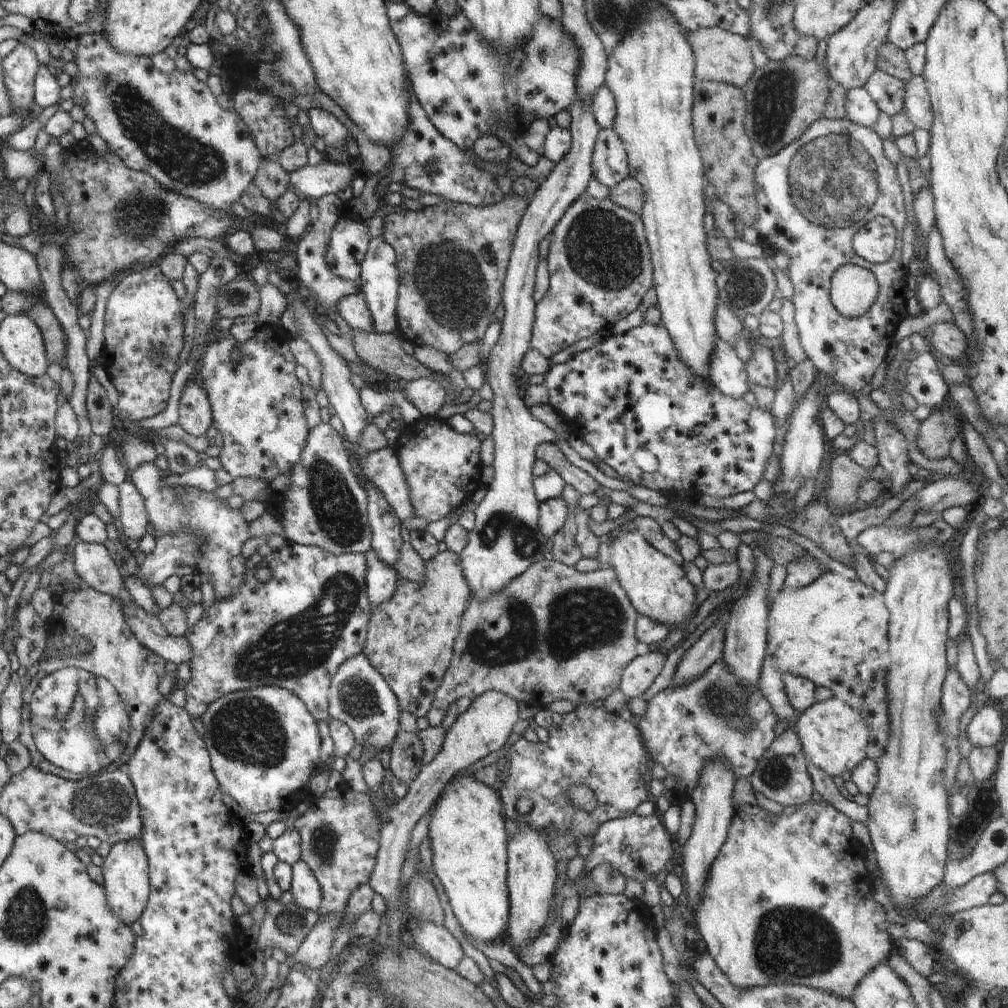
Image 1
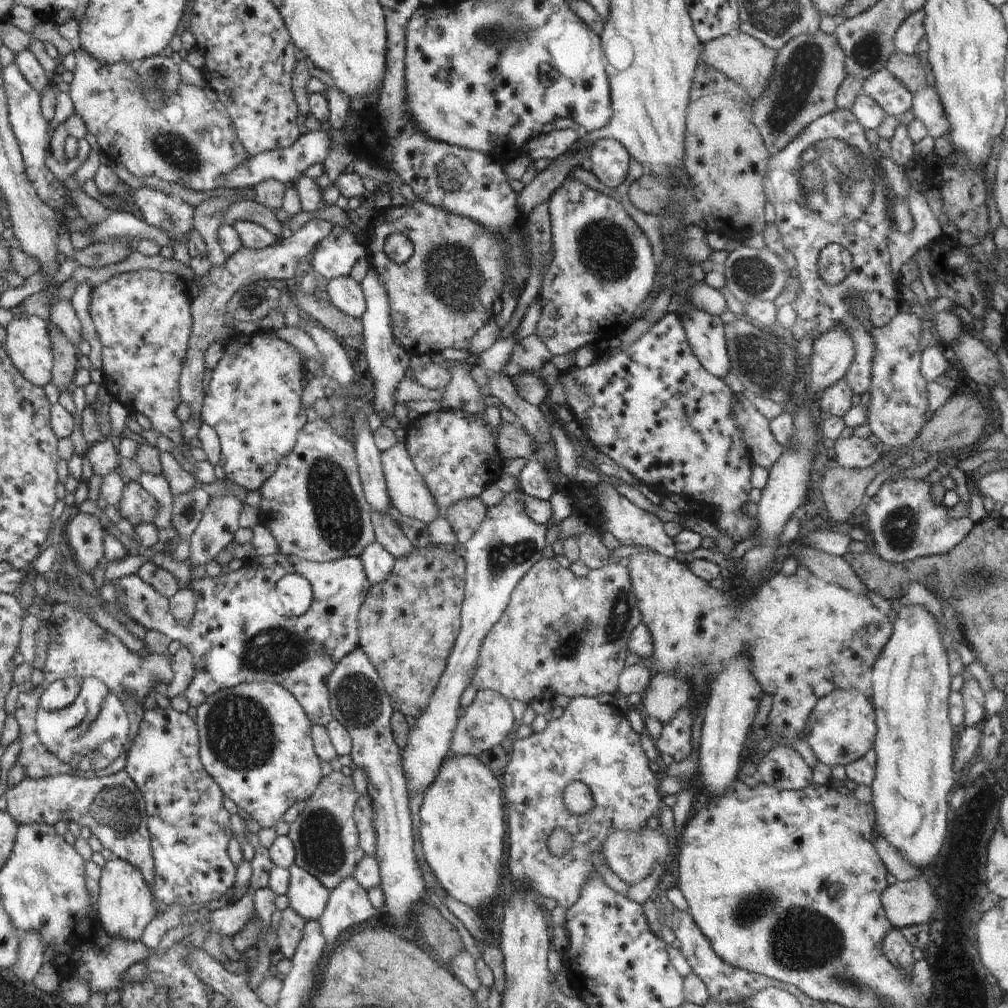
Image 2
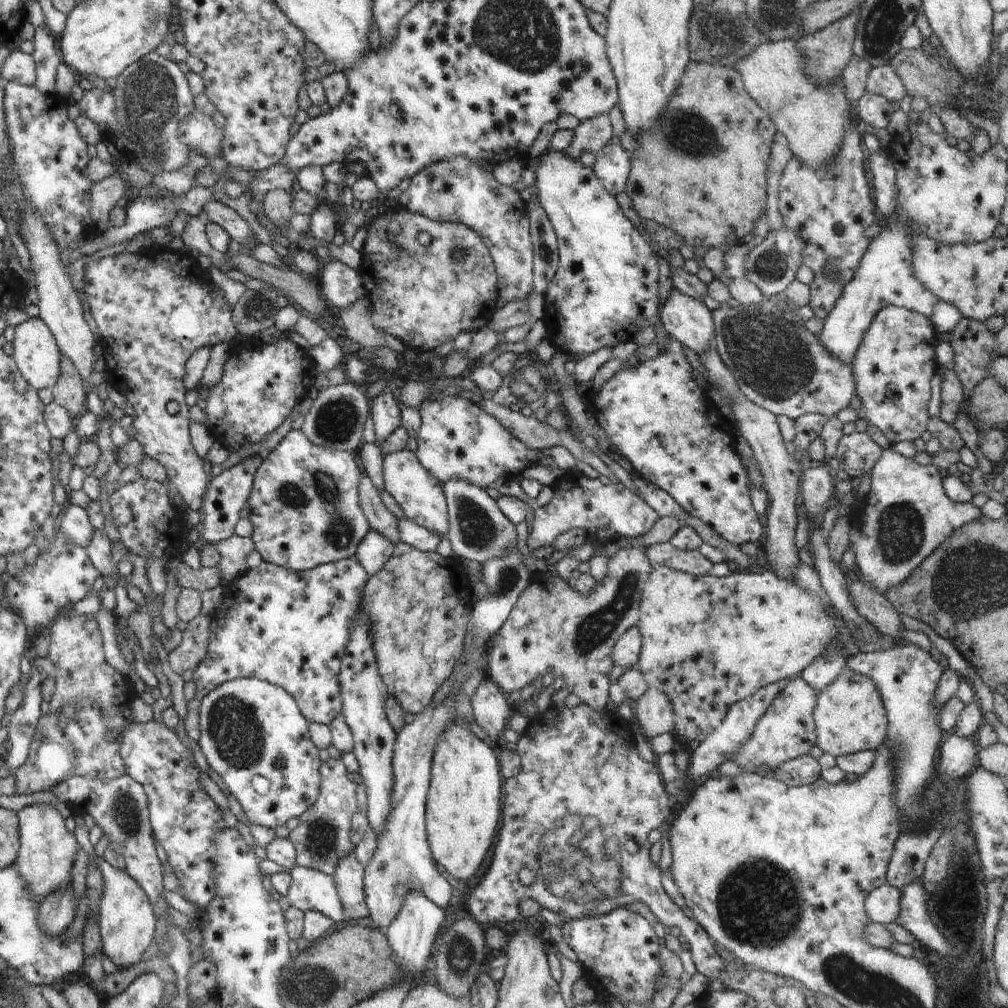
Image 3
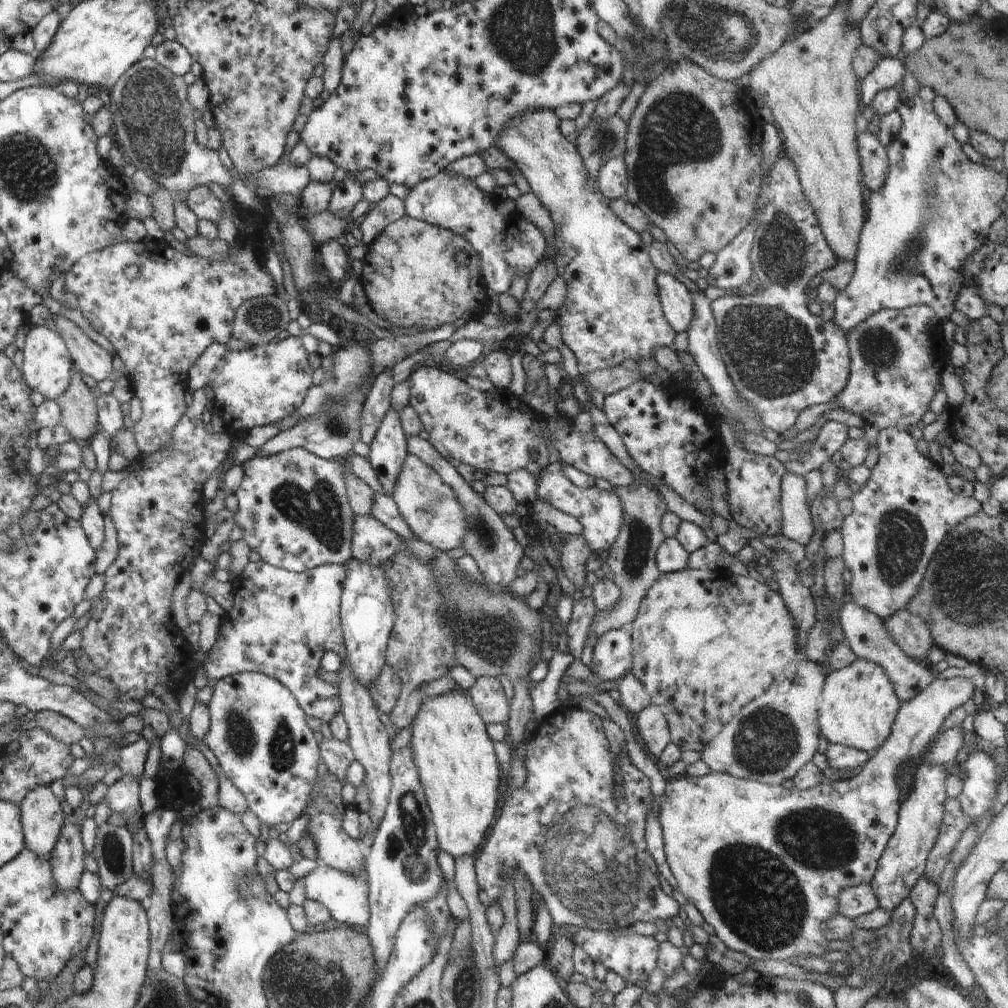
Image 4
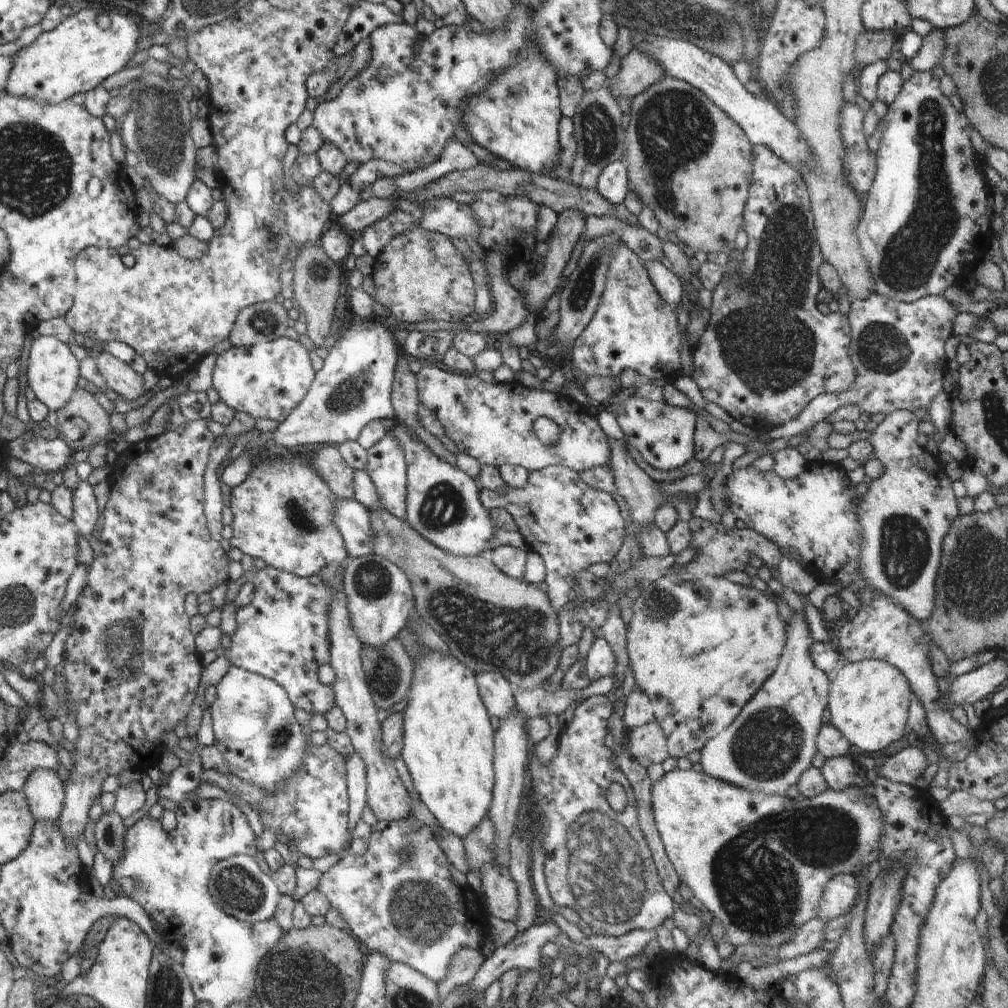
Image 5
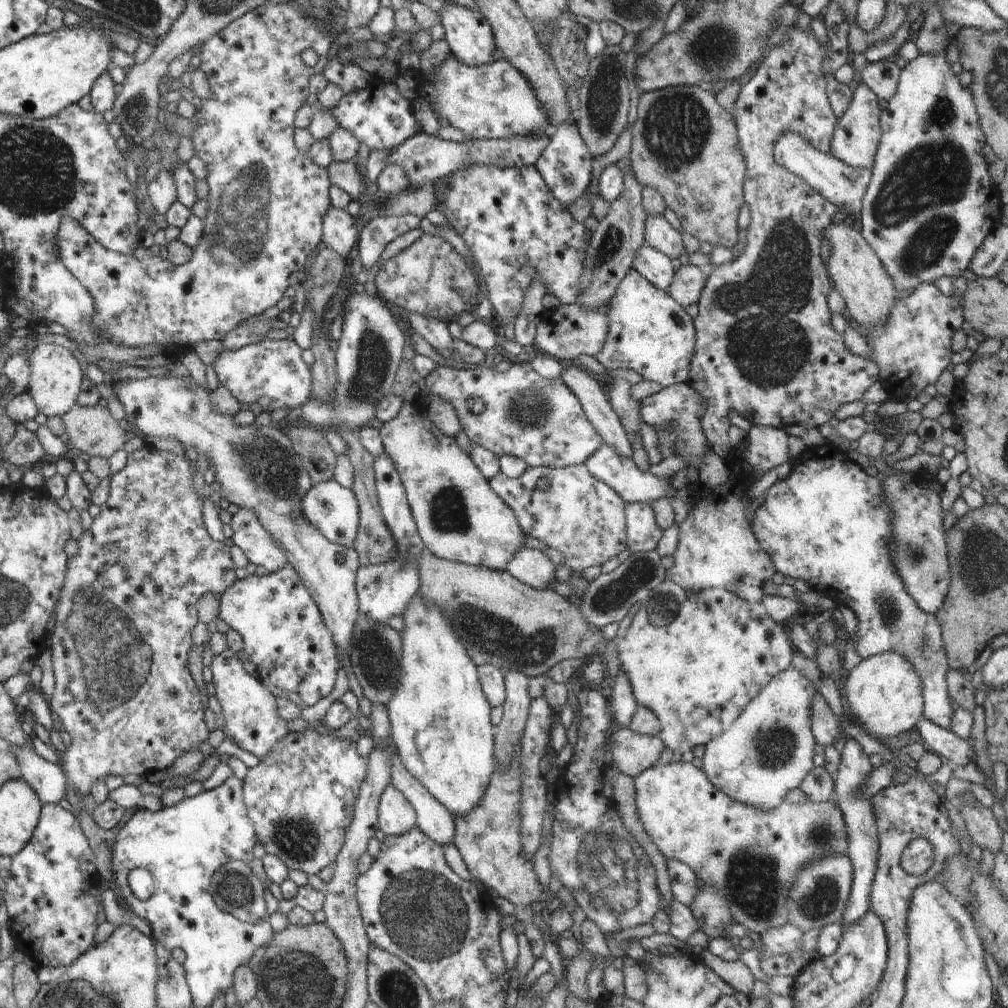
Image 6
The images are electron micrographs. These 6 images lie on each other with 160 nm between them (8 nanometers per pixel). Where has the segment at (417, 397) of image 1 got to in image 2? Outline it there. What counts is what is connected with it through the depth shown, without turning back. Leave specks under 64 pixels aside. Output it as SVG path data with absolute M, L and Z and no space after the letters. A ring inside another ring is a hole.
M411 355L408 373L412 380L428 390L442 390L451 379L449 370L433 363L431 355Z

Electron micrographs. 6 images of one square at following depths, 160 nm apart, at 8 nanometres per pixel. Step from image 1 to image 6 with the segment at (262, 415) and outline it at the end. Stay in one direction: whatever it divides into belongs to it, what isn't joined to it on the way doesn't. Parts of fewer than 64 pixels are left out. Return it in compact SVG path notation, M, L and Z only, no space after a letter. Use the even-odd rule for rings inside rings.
M291 338L250 344L240 350L223 351L213 363L220 385L227 388L239 403L260 404L270 414L277 408L302 406L309 397L311 368L302 359L302 349Z

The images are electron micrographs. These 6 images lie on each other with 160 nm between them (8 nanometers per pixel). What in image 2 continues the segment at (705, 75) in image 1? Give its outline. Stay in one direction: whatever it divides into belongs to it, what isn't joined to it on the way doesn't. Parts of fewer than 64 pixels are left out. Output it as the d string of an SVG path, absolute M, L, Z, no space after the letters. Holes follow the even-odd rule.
M738 32L734 35L721 36L704 43L702 61L731 78L757 101L771 81L777 52L756 40L753 36Z

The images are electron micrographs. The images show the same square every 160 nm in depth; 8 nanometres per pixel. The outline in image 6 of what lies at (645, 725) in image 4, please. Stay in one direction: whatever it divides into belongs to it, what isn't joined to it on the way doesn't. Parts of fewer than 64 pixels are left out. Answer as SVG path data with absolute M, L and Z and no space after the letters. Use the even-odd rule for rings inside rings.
M617 727L609 736L608 742L612 764L630 778L658 764L663 746L660 736L641 735L630 728Z

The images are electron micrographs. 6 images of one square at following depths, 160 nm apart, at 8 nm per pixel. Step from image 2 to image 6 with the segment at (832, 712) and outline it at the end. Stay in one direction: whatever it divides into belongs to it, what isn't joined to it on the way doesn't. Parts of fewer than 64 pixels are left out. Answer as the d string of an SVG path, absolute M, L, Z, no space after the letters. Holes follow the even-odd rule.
M890 651L865 659L850 670L842 689L842 700L848 716L854 716L877 740L914 729L924 717L923 684L914 665L901 654Z

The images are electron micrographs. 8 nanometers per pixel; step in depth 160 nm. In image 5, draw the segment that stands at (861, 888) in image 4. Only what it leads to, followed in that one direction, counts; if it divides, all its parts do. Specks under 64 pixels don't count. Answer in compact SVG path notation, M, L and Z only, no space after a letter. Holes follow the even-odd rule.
M840 873L839 875L833 876L826 882L822 889L821 899L816 911L817 918L822 919L823 921L831 921L835 918L841 920L855 903L858 891L859 888L857 887L857 883L852 874Z

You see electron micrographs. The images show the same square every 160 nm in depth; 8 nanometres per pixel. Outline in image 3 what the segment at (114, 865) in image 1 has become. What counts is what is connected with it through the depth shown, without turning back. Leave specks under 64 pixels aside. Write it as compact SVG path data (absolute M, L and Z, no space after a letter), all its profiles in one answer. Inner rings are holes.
M94 855L93 860L96 862L96 868L102 873L104 881L103 896L99 906L99 924L100 934L102 938L102 951L103 954L108 956L119 969L134 966L136 962L142 960L144 950L152 944L154 940L154 932L156 932L156 916L153 913L153 908L147 894L143 888L124 870L112 868L110 864L99 855Z

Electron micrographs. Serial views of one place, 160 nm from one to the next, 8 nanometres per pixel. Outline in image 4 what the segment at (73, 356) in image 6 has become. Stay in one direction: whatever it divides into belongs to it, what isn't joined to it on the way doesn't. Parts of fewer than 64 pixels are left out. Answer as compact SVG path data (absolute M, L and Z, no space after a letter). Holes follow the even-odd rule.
M32 325L31 329L26 331L25 346L22 349L22 354L24 357L22 374L31 390L36 390L44 398L53 401L68 390L74 362L64 340L58 333L49 329L48 326Z

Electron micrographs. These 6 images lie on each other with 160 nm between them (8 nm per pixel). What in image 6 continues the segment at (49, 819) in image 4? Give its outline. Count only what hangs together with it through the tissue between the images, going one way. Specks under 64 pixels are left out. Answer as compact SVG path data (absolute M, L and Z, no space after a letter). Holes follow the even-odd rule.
M18 747L15 754L21 777L34 789L43 806L60 803L65 798L67 776L61 764L52 763L38 755L34 747Z

